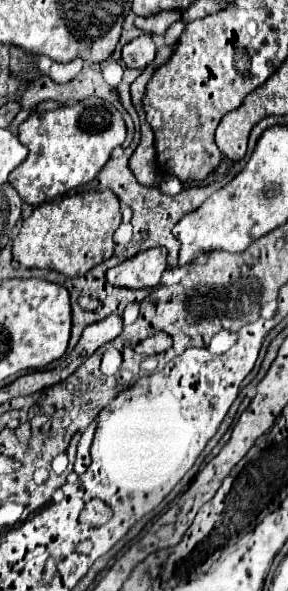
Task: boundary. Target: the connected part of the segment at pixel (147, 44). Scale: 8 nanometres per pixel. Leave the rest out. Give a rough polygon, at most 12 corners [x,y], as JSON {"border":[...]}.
{"border":[[143,34],[123,46],[127,68],[145,68],[157,54],[157,44]]}

